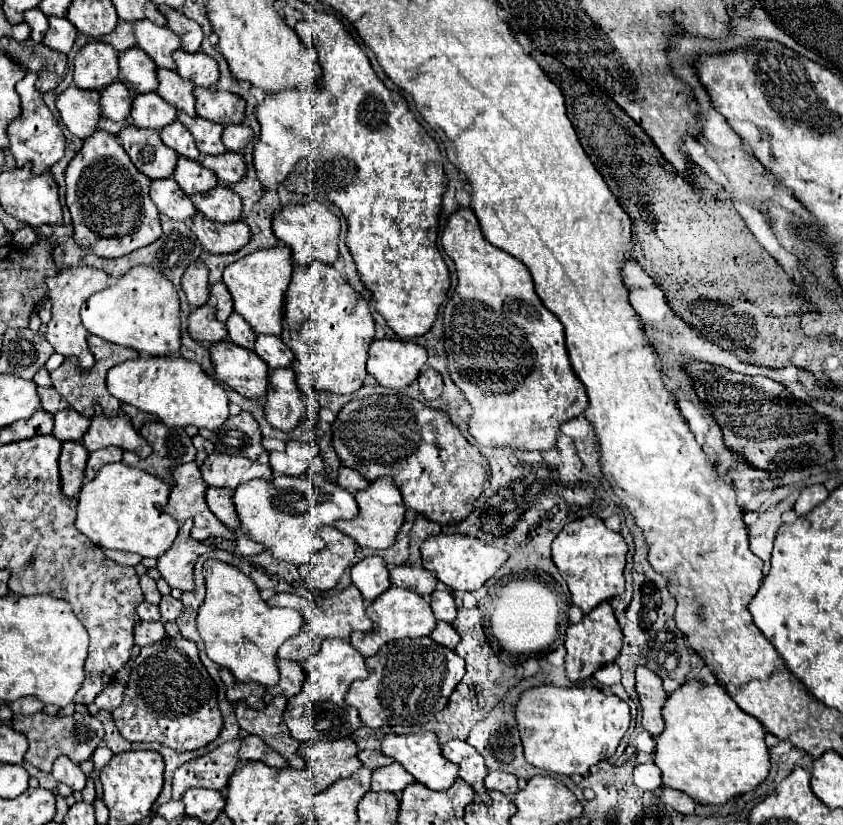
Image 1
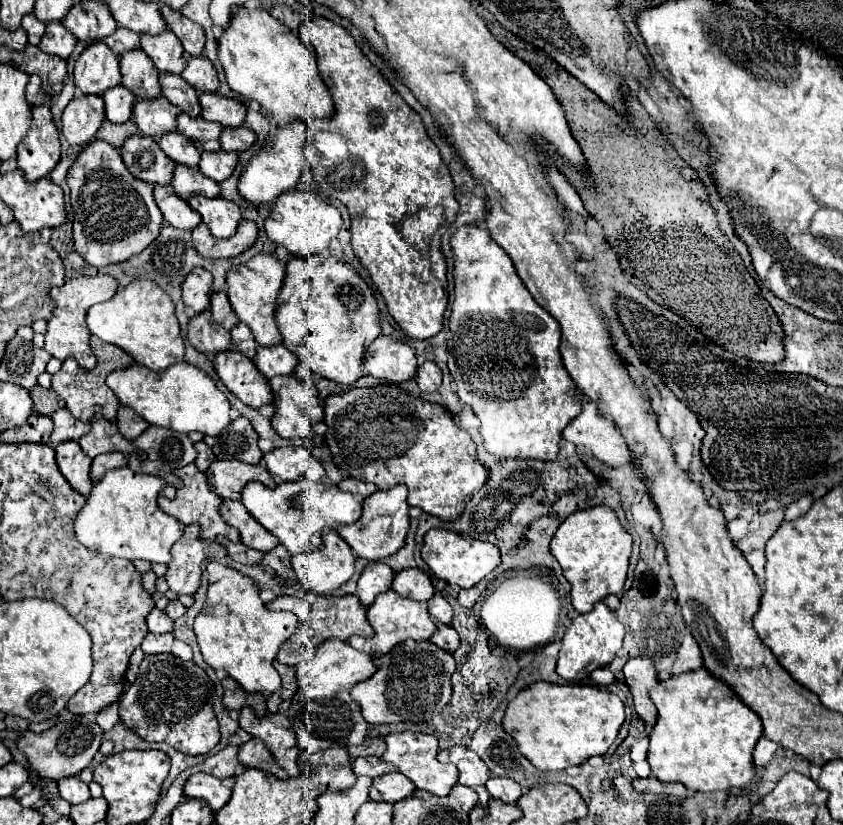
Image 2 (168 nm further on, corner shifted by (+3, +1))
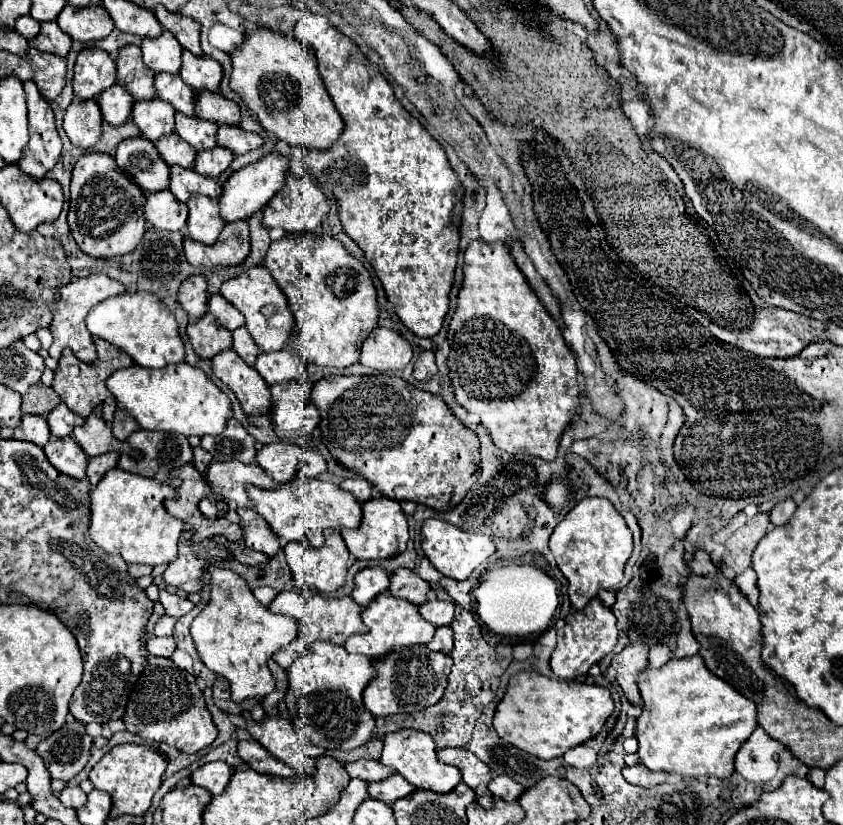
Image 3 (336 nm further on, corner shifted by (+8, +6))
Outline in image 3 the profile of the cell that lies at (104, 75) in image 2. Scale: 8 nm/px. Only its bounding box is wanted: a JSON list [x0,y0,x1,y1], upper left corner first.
[74,48,116,100]

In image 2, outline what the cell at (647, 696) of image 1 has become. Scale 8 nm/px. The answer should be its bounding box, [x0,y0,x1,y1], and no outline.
[623,657,657,727]

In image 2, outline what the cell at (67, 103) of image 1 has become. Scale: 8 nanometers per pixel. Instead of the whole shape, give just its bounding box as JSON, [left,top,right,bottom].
[63,95,105,145]

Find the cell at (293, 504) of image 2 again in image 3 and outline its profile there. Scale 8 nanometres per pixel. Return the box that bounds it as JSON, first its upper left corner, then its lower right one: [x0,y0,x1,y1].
[246,476,362,548]

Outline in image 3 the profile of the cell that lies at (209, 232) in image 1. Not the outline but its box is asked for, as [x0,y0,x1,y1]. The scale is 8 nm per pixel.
[184,220,250,270]

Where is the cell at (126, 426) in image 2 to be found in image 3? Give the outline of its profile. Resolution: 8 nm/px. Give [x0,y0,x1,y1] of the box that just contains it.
[112,408,140,440]

